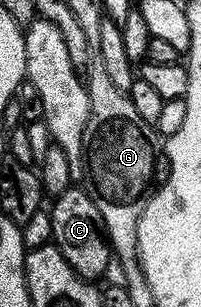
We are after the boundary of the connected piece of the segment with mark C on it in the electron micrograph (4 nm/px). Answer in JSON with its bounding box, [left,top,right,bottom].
[50,186,113,281]

